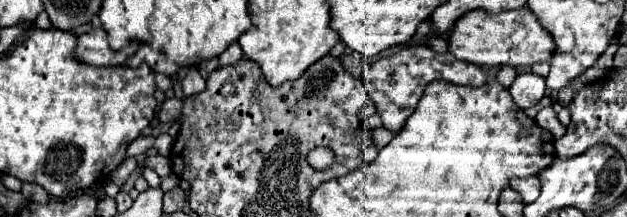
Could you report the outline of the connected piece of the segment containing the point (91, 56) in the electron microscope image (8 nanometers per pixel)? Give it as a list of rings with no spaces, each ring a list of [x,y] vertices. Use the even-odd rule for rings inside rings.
[[[98,28],[98,30],[90,30],[78,36],[76,54],[80,60],[86,60],[86,64],[120,66],[130,58],[130,54],[138,50],[138,46],[140,42],[130,42],[126,48],[112,50],[108,44],[108,34],[102,28]]]

